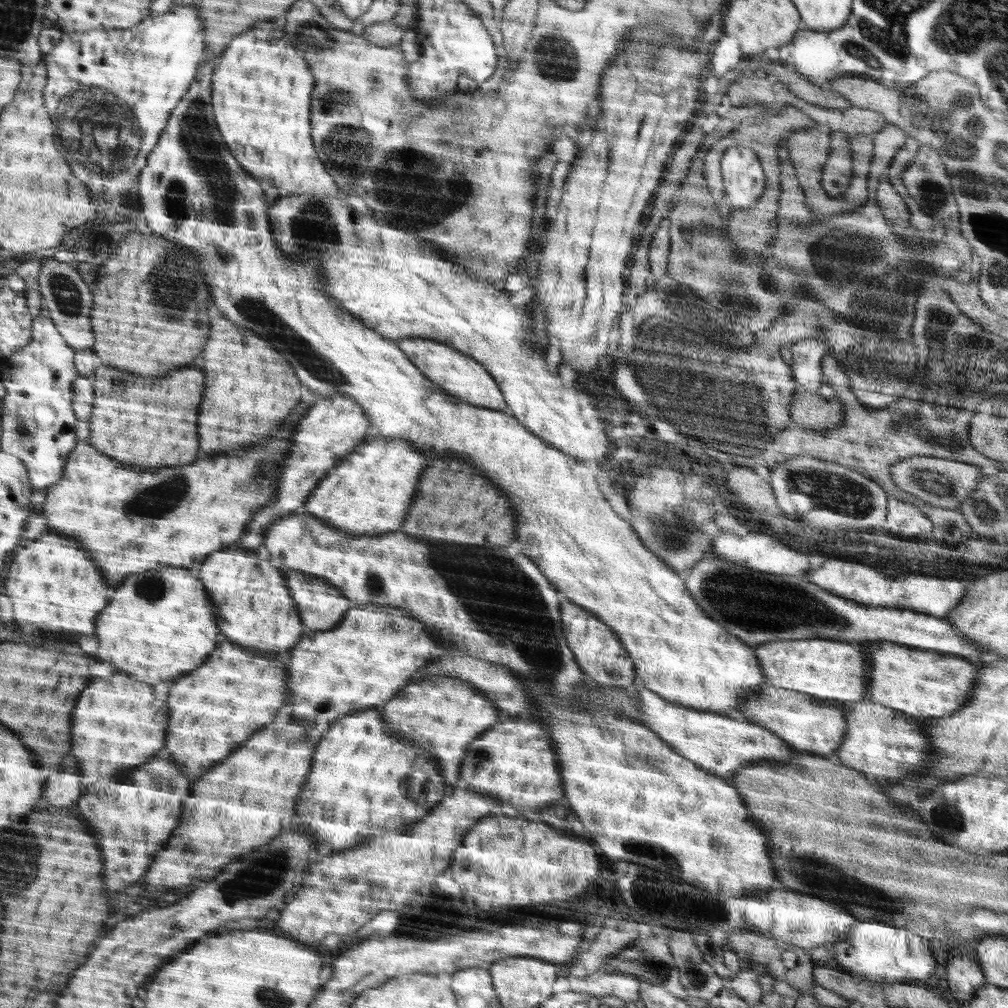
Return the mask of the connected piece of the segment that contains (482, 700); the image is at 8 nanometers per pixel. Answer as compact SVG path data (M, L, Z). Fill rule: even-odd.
M424 679L419 682L407 684L395 698L391 698L380 706L381 717L385 724L405 742L412 747L418 747L426 752L431 752L442 778L446 780L446 796L455 788L458 780L458 770L462 765L462 758L466 754L468 744L477 736L490 730L500 721L500 710L494 706L489 698L481 692L474 692L462 684L442 684L440 680Z

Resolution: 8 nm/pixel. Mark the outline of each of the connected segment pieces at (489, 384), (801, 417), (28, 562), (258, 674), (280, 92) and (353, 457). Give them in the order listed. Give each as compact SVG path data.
M403 338L397 339L396 343L404 351L410 362L416 364L432 382L437 383L445 391L448 390L450 394L476 406L490 407L497 411L504 411L506 408L507 403L501 393L500 384L489 371L480 366L476 359L472 359L462 351L434 339Z
M798 386L789 406L791 425L810 430L834 430L843 425L843 406L838 395L824 398Z
M48 532L42 538L31 541L26 548L18 552L14 566L10 568L10 590L6 580L6 594L14 602L14 616L20 626L36 624L38 630L48 630L48 636L54 640L70 640L78 634L94 634L96 618L110 606L110 588L100 566L90 558L91 552L84 545L59 532Z
M226 642L212 654L206 666L173 683L168 699L172 718L165 747L184 773L188 773L192 784L274 720L276 711L284 706L290 695L289 671L286 668L290 653L291 649L283 655L275 654L280 660L272 658L268 664L268 656L250 652L234 642Z
M281 19L259 22L244 34L239 34L225 54L213 78L215 114L218 114L217 123L226 136L230 150L234 150L234 156L242 166L257 180L266 181L270 188L278 189L278 197L313 194L320 198L335 198L341 195L332 175L326 172L316 156L311 139L310 92L314 88L314 78L308 72L309 66L304 62L304 56L285 38Z
M382 436L369 438L342 457L342 460L326 473L324 480L309 494L301 510L348 534L375 536L398 531L401 524L408 520L410 503L417 494L417 484L430 460L430 456L422 454L409 440Z

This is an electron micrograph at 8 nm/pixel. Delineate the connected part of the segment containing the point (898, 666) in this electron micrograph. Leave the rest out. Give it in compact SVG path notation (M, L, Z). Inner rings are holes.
M890 641L874 642L867 650L869 683L865 698L914 717L945 717L955 713L973 693L977 672L957 655L907 647Z

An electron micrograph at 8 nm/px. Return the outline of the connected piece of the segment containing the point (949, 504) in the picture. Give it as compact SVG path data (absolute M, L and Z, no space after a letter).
M918 455L890 465L889 475L897 487L907 493L917 495L924 502L930 502L932 506L958 509L958 504L965 501L969 494L977 489L977 484L986 474L983 474L982 468L964 462Z

